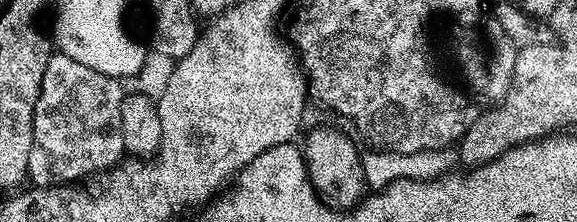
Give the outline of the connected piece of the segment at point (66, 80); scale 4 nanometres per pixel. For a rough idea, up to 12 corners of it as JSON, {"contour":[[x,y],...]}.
{"contour":[[52,54],[27,178],[76,185],[117,166],[121,80]]}

